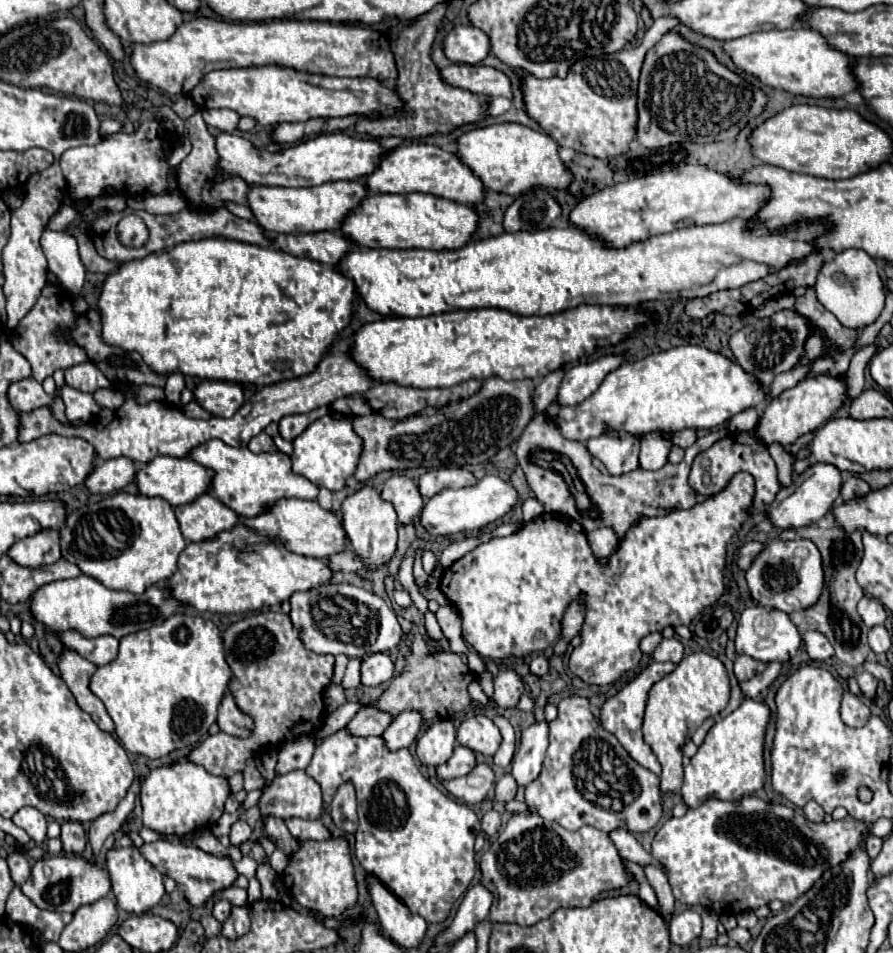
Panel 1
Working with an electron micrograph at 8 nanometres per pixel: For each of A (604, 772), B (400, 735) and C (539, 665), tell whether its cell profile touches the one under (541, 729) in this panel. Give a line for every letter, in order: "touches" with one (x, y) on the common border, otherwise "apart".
A: touches (544, 757)
B: apart
C: apart

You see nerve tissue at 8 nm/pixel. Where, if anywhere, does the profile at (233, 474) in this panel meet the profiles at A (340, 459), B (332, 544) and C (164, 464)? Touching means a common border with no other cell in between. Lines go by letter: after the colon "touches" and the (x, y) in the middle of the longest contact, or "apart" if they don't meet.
A: touches (301, 475)
B: touches (275, 504)
C: touches (207, 468)

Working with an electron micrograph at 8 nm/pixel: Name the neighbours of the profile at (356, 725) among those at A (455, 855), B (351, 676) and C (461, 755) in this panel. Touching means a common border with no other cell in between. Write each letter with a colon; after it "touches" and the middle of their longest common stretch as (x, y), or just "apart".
A: touches (360, 736)
B: apart
C: apart

